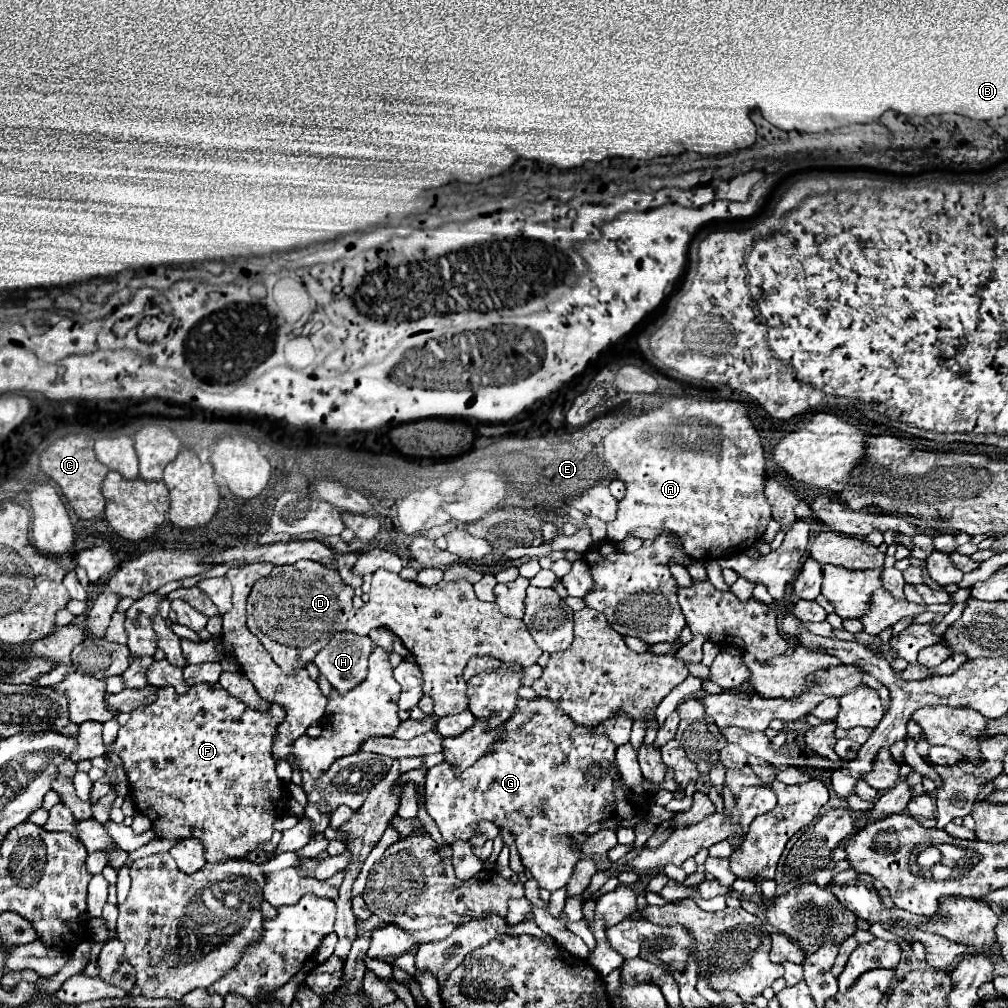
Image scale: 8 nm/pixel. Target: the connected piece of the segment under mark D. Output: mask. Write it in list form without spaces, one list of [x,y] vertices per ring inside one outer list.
[[[315,561],[275,567],[249,593],[247,627],[283,671],[305,667],[337,631],[347,629],[357,635],[369,635],[371,629],[385,627],[417,657],[423,673],[423,695],[433,699],[433,713],[439,717],[457,715],[467,709],[463,669],[471,657],[489,655],[503,663],[529,667],[541,655],[525,623],[501,615],[493,603],[479,601],[473,585],[467,581],[423,587],[401,579],[397,573],[379,569],[373,573],[367,605],[353,609],[353,597],[354,590],[343,583],[337,569]]]

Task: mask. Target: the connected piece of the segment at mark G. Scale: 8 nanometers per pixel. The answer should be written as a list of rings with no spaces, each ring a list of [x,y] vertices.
[[[519,699],[511,719],[503,723],[501,739],[495,739],[493,749],[483,755],[465,775],[455,777],[453,767],[441,763],[427,771],[425,797],[427,797],[427,813],[439,827],[445,843],[455,843],[459,839],[469,839],[477,827],[477,821],[491,821],[499,829],[511,831],[515,835],[517,851],[521,855],[523,865],[531,871],[533,879],[541,889],[555,891],[565,887],[571,877],[575,863],[581,859],[581,853],[575,853],[571,845],[573,833],[585,831],[591,823],[603,821],[617,811],[615,797],[615,779],[619,779],[615,749],[617,745],[607,737],[607,733],[599,727],[585,727],[569,719],[565,711],[555,707],[549,699]]]

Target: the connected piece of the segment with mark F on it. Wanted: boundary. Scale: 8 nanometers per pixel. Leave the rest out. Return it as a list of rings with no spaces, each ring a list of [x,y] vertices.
[[[201,683],[201,685],[193,685],[185,695],[177,695],[177,691],[173,691],[173,687],[159,687],[155,691],[157,699],[149,705],[141,705],[137,709],[133,709],[129,721],[119,729],[117,733],[117,741],[113,743],[113,751],[121,757],[123,765],[125,765],[125,771],[127,771],[127,779],[129,779],[129,789],[131,789],[131,795],[133,795],[133,801],[135,801],[135,807],[139,813],[147,815],[153,823],[153,829],[157,831],[159,837],[165,837],[165,839],[181,839],[181,837],[195,837],[203,843],[205,847],[205,859],[209,863],[223,863],[227,859],[243,859],[247,851],[253,851],[259,847],[261,841],[267,841],[271,839],[273,835],[273,823],[277,817],[283,815],[283,810],[288,804],[283,803],[287,795],[287,787],[282,783],[279,784],[281,793],[278,790],[278,785],[275,783],[277,776],[275,775],[275,762],[272,757],[271,747],[274,740],[275,729],[277,725],[281,725],[285,721],[285,711],[281,705],[277,703],[271,703],[271,709],[269,711],[257,711],[257,709],[251,709],[249,705],[245,705],[241,699],[229,695],[219,683],[211,685],[211,683]]]

